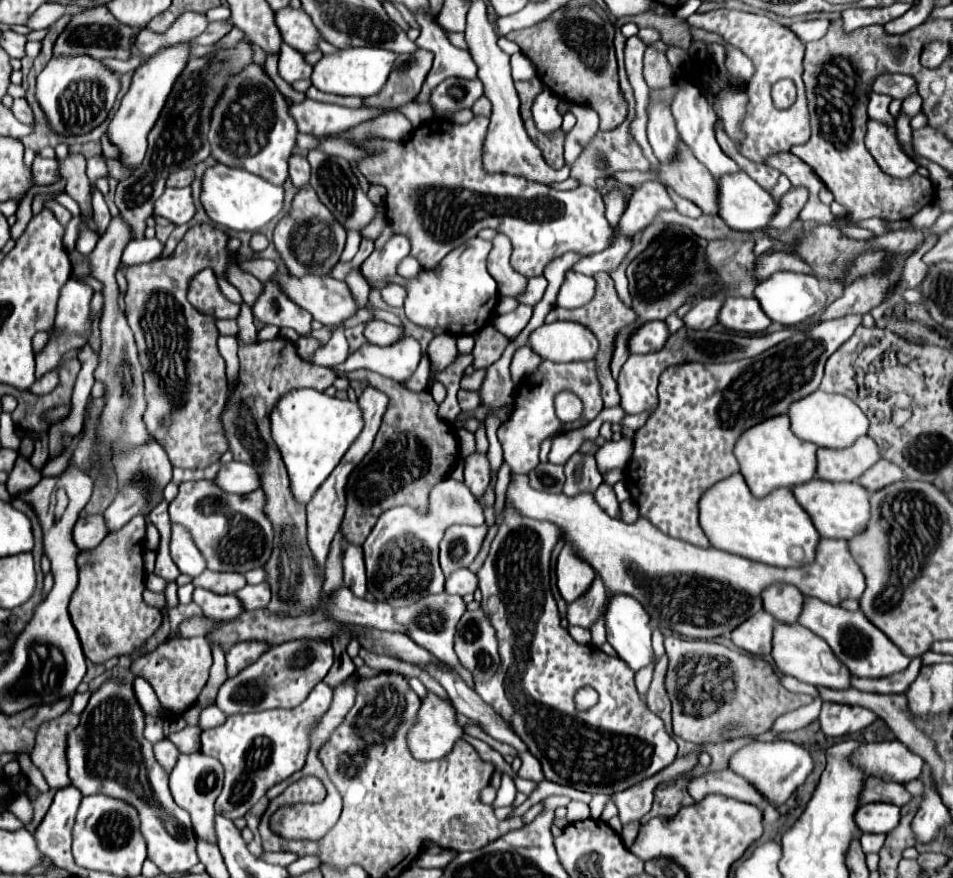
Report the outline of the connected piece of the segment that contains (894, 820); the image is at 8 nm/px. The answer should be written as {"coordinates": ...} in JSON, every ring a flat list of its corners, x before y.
{"coordinates":[[885,802,863,804,855,812,855,824,861,832,889,834,899,824,899,808]]}

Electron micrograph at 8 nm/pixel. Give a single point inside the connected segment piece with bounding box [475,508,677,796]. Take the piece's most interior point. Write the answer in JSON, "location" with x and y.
{"location":[618,743]}

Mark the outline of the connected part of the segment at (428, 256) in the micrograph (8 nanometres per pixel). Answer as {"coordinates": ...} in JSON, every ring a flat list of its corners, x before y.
{"coordinates":[[475,116,467,124,455,124,451,120,431,120,425,126,413,130,413,134,405,142,387,142,383,138,367,138,367,142,359,142,357,148,363,148,367,154,357,162,359,172,369,180,369,184,381,184,387,188,387,220,395,234,403,234,411,242,411,256,419,260,419,264,431,268,437,266,453,248,461,246,469,238,483,228,493,228,505,234,513,244,513,268,525,278,543,276,547,262,563,256,565,252,575,252,579,256,591,256,603,252,611,246,615,234,623,234,633,238,637,232,645,230,657,214,665,210,675,210,675,202,671,200,665,186,659,182,645,182,631,196,631,204,627,206,623,218,617,228,611,228,605,218,605,208,601,194,591,186,579,186,569,192,561,192,555,188,547,188,537,182,527,182,525,178,515,178,509,174,487,174,481,162,481,146,483,134,489,126,489,118]]}

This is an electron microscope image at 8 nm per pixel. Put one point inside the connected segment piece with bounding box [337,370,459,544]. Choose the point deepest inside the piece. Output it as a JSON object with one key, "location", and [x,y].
{"location":[414,448]}

